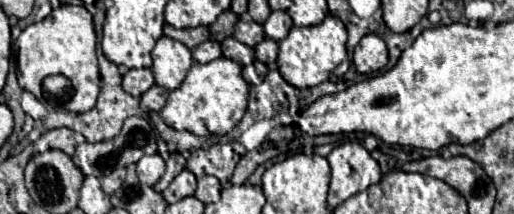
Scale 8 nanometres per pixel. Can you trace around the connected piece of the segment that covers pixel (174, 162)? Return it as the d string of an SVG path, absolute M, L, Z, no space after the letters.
M171 153L171 157L167 159L167 169L165 169L165 175L159 179L159 183L153 187L155 191L165 191L167 185L173 181L175 175L179 175L181 171L185 169L185 157L181 153Z

